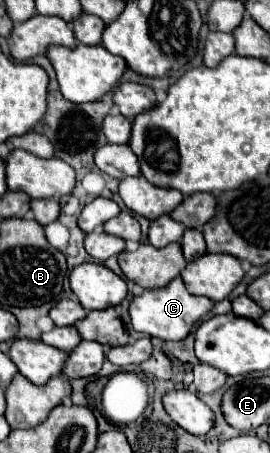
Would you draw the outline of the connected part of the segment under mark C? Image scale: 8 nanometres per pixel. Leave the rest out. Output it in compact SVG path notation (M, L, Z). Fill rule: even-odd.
M176 277L168 287L144 291L142 295L136 295L130 303L130 321L132 327L140 333L146 333L150 337L158 337L164 341L182 341L188 337L188 333L198 325L202 317L206 317L212 311L214 303L208 297L196 297L188 293L184 281Z

